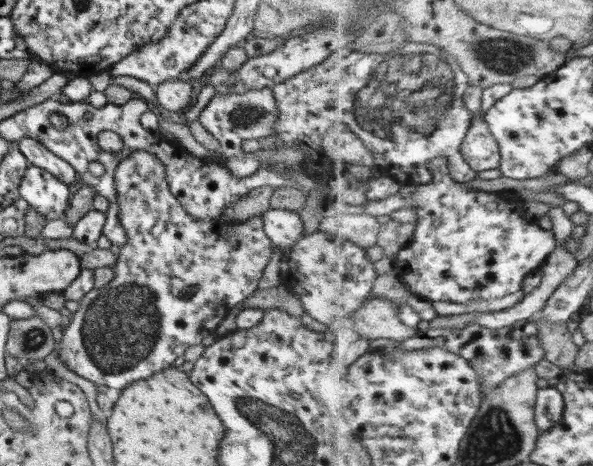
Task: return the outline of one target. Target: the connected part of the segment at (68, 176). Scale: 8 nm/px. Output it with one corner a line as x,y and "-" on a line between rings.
23,138
16,142
17,149
32,166
37,166
46,172
53,174
65,185
77,180
75,170
64,162
59,156
54,156
43,144
31,138

